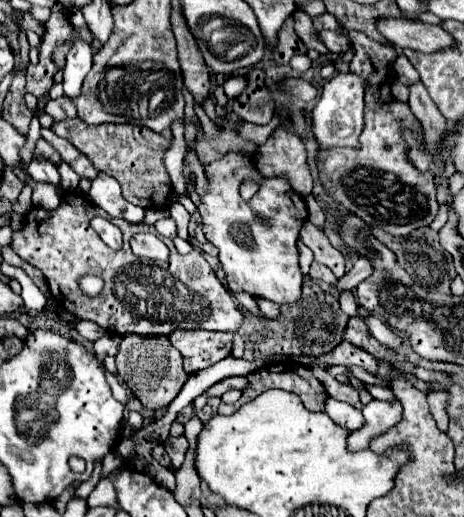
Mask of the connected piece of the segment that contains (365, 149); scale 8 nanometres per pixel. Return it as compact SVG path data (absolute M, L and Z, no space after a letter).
M349 32L353 40L355 56L349 62L349 72L357 74L365 84L365 128L361 134L361 148L329 148L329 152L317 154L317 164L321 170L321 182L325 190L369 222L371 226L383 228L393 236L407 236L415 228L429 226L437 216L439 204L435 200L433 174L419 172L409 160L409 144L403 138L405 130L411 130L417 140L421 140L423 130L419 120L409 110L407 102L399 102L391 94L393 84L393 62L397 52L393 46L373 44L361 32Z

